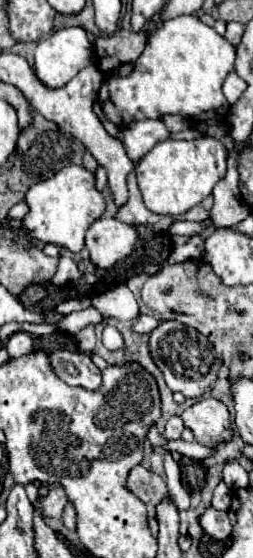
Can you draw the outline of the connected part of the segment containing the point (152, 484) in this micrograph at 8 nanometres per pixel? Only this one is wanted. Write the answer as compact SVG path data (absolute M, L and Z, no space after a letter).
M134 466L126 478L126 488L130 492L134 492L134 496L138 496L144 504L146 504L146 518L148 518L148 526L150 526L150 532L154 534L154 537L158 535L158 522L154 518L154 508L156 504L168 496L168 488L166 488L166 482L164 478L160 478L158 474L146 470L144 466Z

